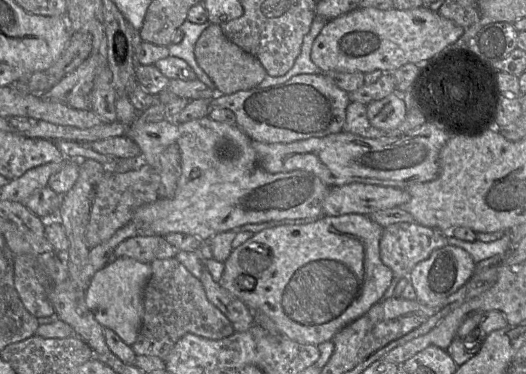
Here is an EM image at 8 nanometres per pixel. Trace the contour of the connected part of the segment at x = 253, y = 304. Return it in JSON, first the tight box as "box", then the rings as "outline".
{"box":[219,214,394,346],"outline":[[[363,214],[324,215],[313,222],[305,224],[276,224],[253,234],[243,244],[232,249],[229,257],[223,262],[224,271],[219,283],[234,297],[243,302],[252,312],[259,311],[269,316],[281,335],[302,344],[318,346],[323,342],[332,341],[338,331],[361,317],[374,304],[382,300],[384,293],[391,285],[394,274],[380,258],[380,239],[383,229],[381,225]]]}

